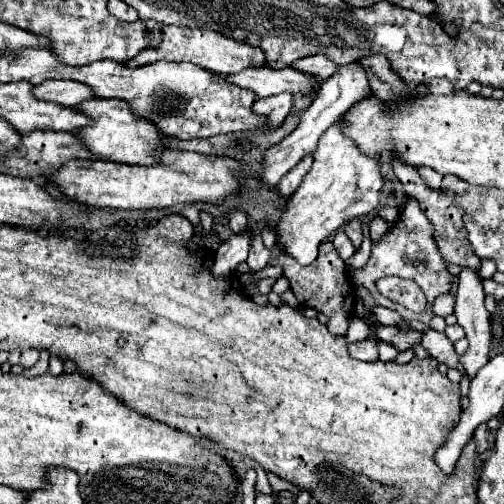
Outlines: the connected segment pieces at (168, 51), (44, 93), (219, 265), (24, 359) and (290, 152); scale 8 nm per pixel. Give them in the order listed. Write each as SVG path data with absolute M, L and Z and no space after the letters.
M174 25L164 27L162 43L158 47L144 49L142 53L138 53L126 65L128 67L140 67L140 65L156 63L160 59L176 61L176 63L188 61L188 63L194 63L198 67L204 67L204 69L208 69L212 73L218 73L222 77L224 75L232 75L232 73L240 73L244 69L254 69L254 67L268 65L264 61L264 51L262 49L256 49L254 45L248 45L248 43L242 43L242 41L234 41L234 39L224 37L220 33L212 33L208 29L186 29L186 27L174 27Z
M48 79L48 81L40 83L34 89L34 93L40 99L68 105L68 107L76 107L76 105L96 97L92 93L92 89L88 89L88 85L82 85L78 81L56 81L56 79Z
M250 233L230 235L230 239L224 241L214 255L212 275L214 277L228 277L234 271L238 271L238 263L246 261L248 249L250 249Z
M26 347L26 349L22 349L22 357L20 357L18 365L24 369L30 369L38 359L40 359L40 351L34 347Z
M352 63L352 65L340 65L336 69L336 73L326 79L316 95L316 99L312 101L312 105L302 113L300 117L300 125L278 145L270 147L264 153L264 171L260 173L260 177L268 183L268 185L278 185L278 181L298 163L302 161L304 155L312 153L316 149L316 143L320 139L320 135L338 119L342 119L356 103L368 99L372 95L370 91L370 83L368 83L368 71L360 65L360 63Z

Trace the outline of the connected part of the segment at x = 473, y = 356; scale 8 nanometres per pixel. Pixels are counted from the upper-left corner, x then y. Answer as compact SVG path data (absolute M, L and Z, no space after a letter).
M462 269L460 277L458 277L458 289L456 289L456 307L454 307L454 315L458 317L458 323L462 325L462 329L466 331L466 339L470 343L466 355L460 357L460 363L464 365L464 371L474 377L488 361L490 361L490 339L492 339L492 331L490 331L490 313L484 307L484 291L482 291L482 279L478 277L478 273L474 269Z

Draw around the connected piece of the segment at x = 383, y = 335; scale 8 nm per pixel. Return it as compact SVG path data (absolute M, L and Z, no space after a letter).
M376 323L376 333L382 341L389 343L399 333L399 328Z

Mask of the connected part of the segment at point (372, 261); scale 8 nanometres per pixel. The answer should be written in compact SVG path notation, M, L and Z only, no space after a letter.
M409 197L406 209L400 213L398 223L388 229L388 233L384 235L384 239L376 245L372 245L372 255L368 259L368 263L362 269L354 269L350 273L350 279L354 285L366 287L368 291L374 291L374 285L380 277L388 277L388 275L396 275L396 277L404 277L404 279L412 279L416 281L422 291L426 293L428 303L434 303L434 299L440 293L446 293L452 285L452 275L446 271L446 263L434 243L434 227L432 223L426 219L426 215L422 213L420 204L413 197Z

